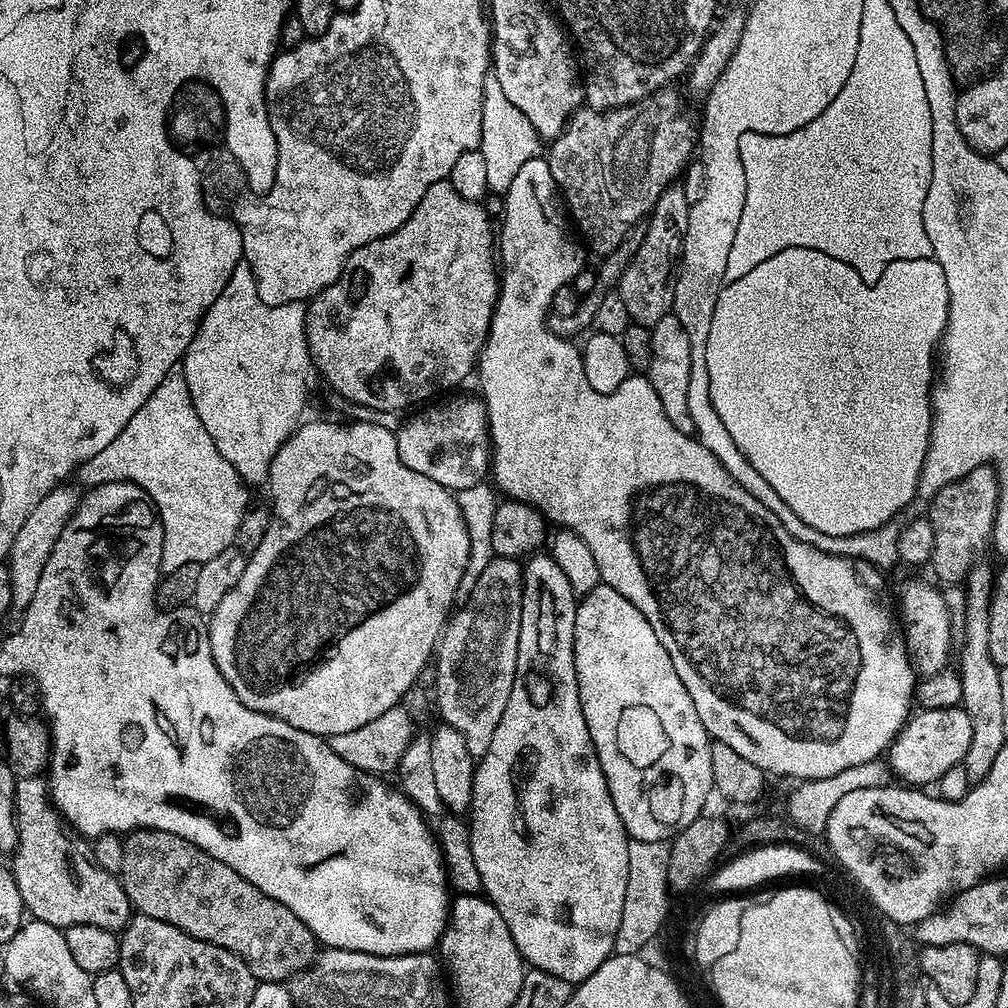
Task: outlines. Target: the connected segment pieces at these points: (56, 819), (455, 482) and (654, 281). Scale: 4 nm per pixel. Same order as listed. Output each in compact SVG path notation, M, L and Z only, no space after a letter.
M43 775L17 779L14 810L16 846L10 867L14 882L18 882L18 894L22 894L25 913L49 928L98 926L123 930L134 909L119 875L104 870L93 856L93 845L65 823L50 799L48 781Z
M456 396L453 400L429 403L416 410L421 412L405 419L395 432L398 458L402 458L410 470L434 478L438 486L453 493L481 483L490 472L488 411L484 408L483 399L473 396Z
M679 187L668 188L653 206L646 220L648 228L643 229L642 246L638 246L638 254L630 258L630 266L624 268L618 285L622 302L626 302L629 321L650 329L671 313L674 302L680 252L684 249L686 226L690 222L690 199Z

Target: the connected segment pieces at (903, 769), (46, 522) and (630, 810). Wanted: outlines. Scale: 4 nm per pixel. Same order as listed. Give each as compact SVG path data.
M963 706L938 710L925 708L917 711L889 744L886 763L892 768L895 779L905 785L935 785L950 766L964 763L966 750L970 750L971 733L970 718Z
M75 483L57 484L48 491L46 498L42 498L42 502L38 502L38 506L34 506L34 510L30 510L26 522L22 522L22 530L14 534L12 549L6 557L6 567L12 582L13 605L27 606L34 598L38 581L42 579L42 570L46 570L46 562L50 562L50 550L54 550L54 542L58 542L62 530L66 530L66 522L70 522L76 513L81 499L81 489Z
M599 583L596 588L582 596L577 603L577 617L574 623L574 666L577 670L578 694L582 714L586 718L586 726L590 730L590 738L594 742L594 750L598 754L598 762L602 766L602 774L606 774L606 782L610 790L610 798L614 798L614 810L618 810L618 818L622 818L624 828L629 837L642 842L671 841L673 836L690 822L694 822L704 811L704 803L708 800L708 791L713 791L712 767L710 754L713 741L702 726L702 718L698 718L698 710L694 710L694 702L682 686L682 678L678 678L678 670L674 670L674 662L670 662L670 654L666 654L666 646L658 642L658 634L654 634L654 626L646 622L646 618L618 590L609 584Z

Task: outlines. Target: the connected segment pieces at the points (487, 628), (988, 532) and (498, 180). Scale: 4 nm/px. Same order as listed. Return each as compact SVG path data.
M493 558L486 570L482 570L478 582L474 582L474 590L463 601L464 608L457 607L451 613L434 653L439 719L466 737L466 746L473 758L486 754L514 686L522 622L523 576L519 559Z
M983 464L961 480L950 482L938 490L938 494L926 508L926 517L933 526L934 542L930 567L944 584L963 585L970 569L978 563L992 542L995 516L1000 501L1000 483L995 468Z
M489 74L482 90L482 138L479 150L486 161L487 191L503 194L510 190L510 182L514 182L514 174L525 162L537 159L541 155L542 141L540 135L530 126L530 118L506 98L502 90L502 82L498 82L495 74Z

